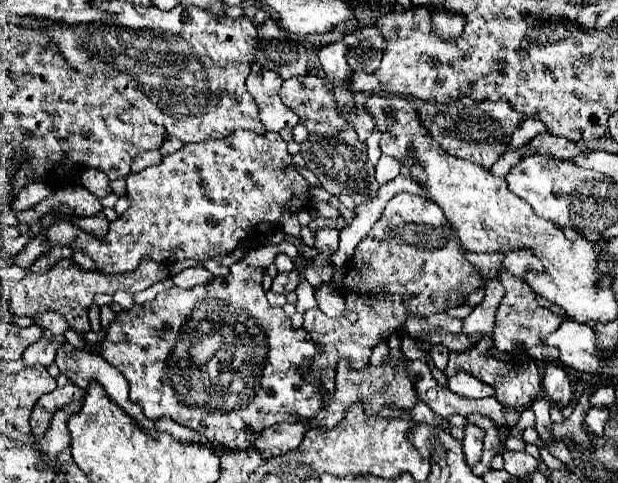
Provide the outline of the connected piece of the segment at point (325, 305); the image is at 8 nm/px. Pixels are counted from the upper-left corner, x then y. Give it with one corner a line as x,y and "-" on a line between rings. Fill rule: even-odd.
319,285
319,289
315,289
315,299
319,309
329,315
329,317
339,317
339,313
351,321
355,321
355,313
349,313
345,307
345,299
339,291
331,291
331,285
-
351,315
351,317
349,317

